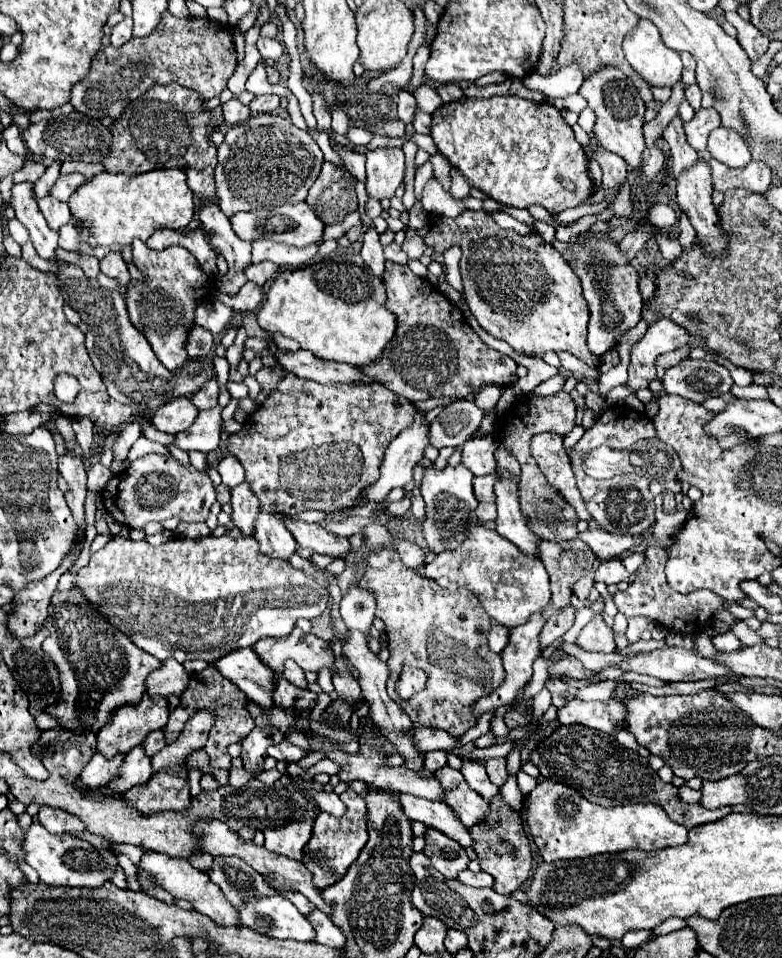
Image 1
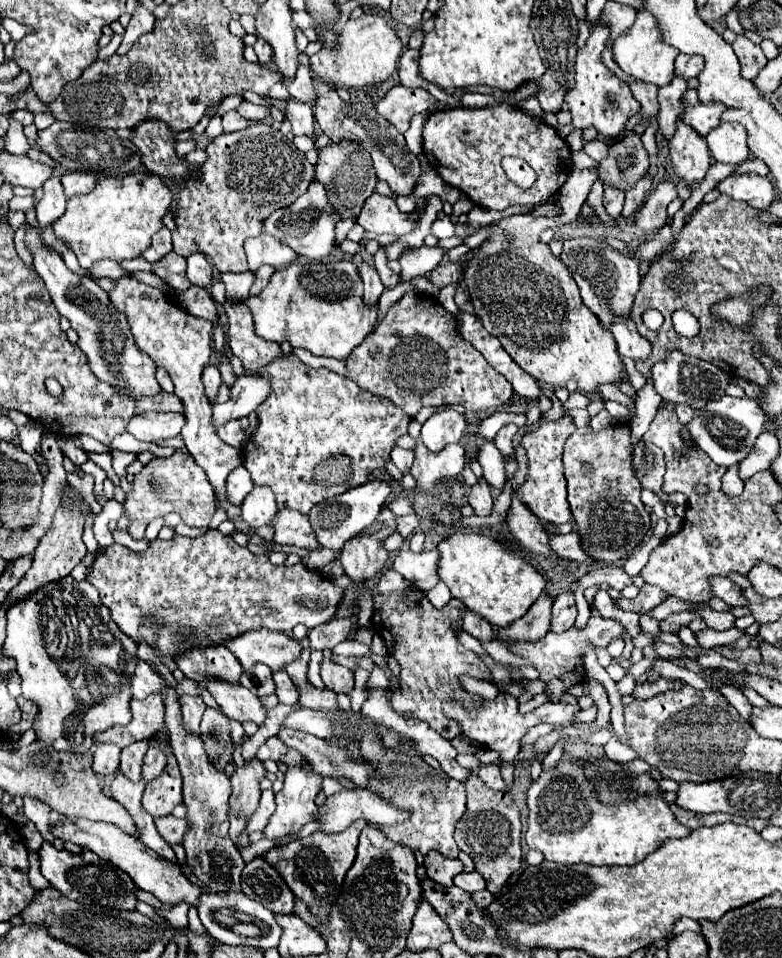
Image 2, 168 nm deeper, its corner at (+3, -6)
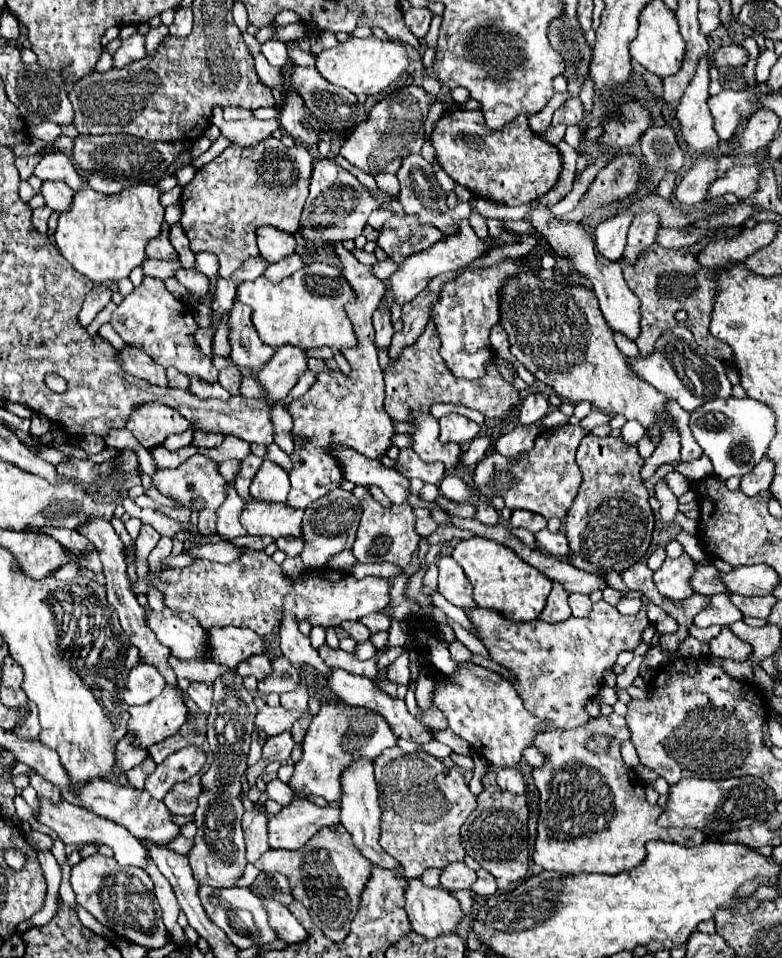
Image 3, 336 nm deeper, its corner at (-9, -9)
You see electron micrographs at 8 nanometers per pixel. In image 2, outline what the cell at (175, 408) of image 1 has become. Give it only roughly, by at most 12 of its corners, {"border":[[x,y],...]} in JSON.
{"border":[[147,411],[135,415],[127,433],[145,443],[177,437],[183,415]]}

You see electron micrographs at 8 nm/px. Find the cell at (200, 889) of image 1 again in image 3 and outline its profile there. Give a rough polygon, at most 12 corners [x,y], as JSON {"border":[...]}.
{"border":[[41,800],[39,822],[65,844],[105,844],[121,866],[147,868],[143,844],[117,822]]}

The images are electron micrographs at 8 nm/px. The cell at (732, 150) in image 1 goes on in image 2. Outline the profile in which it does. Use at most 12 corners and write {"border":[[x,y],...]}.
{"border":[[721,123],[705,139],[715,161],[743,163],[747,131]]}

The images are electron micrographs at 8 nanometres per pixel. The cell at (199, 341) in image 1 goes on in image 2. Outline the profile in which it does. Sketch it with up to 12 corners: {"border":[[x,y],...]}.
{"border":[[117,279],[109,299],[137,347],[169,371],[181,431],[231,521],[225,479],[243,463],[217,437],[201,371],[213,323],[161,289]]}

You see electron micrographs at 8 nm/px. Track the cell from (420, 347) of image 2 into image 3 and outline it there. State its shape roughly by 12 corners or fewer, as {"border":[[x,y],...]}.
{"border":[[435,326],[383,370],[395,422],[461,404],[507,418],[519,392],[495,362],[479,380],[453,376]]}

